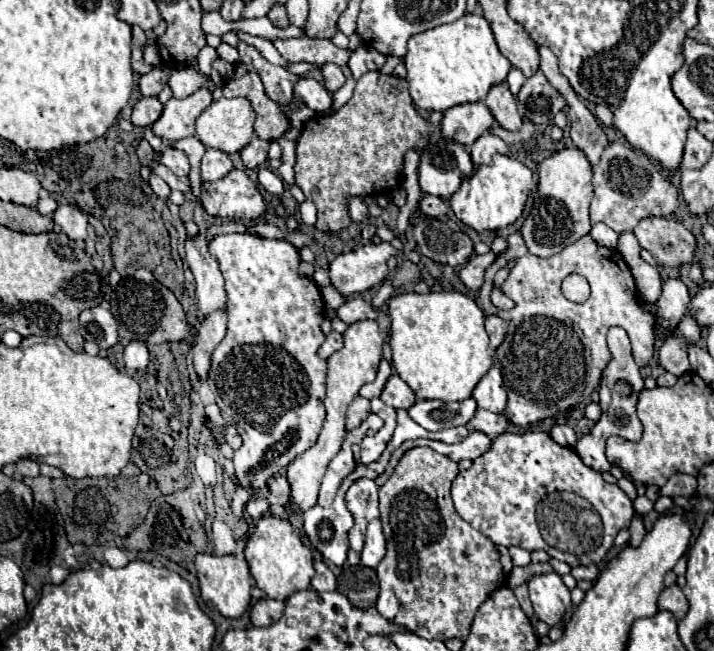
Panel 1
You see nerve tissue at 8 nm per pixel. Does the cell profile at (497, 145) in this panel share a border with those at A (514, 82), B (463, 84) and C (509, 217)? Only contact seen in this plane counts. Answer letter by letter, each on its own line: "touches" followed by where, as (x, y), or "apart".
A: apart
B: apart
C: touches (491, 158)

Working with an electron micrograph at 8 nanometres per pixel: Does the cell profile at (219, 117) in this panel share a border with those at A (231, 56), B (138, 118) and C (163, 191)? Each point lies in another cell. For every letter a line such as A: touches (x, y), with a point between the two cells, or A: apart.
A: apart
B: apart
C: apart

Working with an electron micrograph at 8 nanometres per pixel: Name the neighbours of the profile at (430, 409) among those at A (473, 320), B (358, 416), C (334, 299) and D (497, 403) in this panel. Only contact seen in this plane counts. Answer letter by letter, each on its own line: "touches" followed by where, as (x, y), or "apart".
A: touches (444, 400)
B: apart
C: apart
D: touches (475, 401)

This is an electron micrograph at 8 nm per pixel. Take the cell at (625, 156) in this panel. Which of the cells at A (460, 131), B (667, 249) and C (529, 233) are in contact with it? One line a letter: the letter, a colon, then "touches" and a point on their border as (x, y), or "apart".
A: apart
B: touches (650, 216)
C: touches (593, 196)

